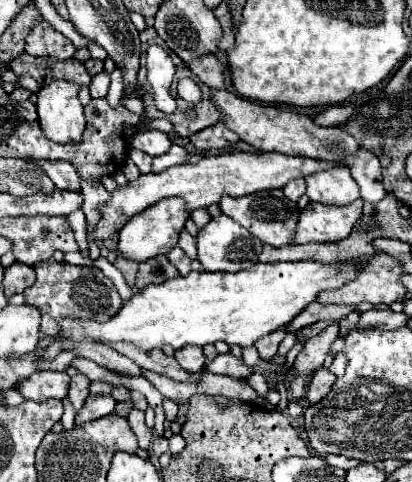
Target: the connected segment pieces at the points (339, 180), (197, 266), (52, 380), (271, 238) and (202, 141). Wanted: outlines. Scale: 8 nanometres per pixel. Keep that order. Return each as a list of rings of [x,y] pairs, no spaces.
[[[333,166],[325,172],[315,172],[305,178],[307,182],[307,196],[311,202],[321,204],[351,204],[359,198],[359,186],[351,178],[347,166]]]
[[[175,246],[167,256],[169,256],[171,264],[179,270],[179,274],[181,274],[181,276],[187,276],[191,270],[198,272],[203,270],[201,263],[198,260],[187,258],[187,254],[185,254],[179,246]]]
[[[35,372],[23,382],[19,382],[17,390],[25,396],[25,400],[43,402],[47,398],[63,400],[69,390],[69,374],[67,372]]]
[[[269,190],[269,192],[255,192],[249,196],[241,196],[241,198],[231,198],[225,196],[221,200],[221,212],[231,216],[235,222],[239,222],[241,226],[245,226],[251,234],[255,234],[263,244],[271,244],[275,248],[279,246],[287,246],[293,244],[293,236],[295,236],[295,226],[299,220],[299,208],[297,202],[291,202],[285,198],[285,194],[281,190]]]
[[[223,122],[209,126],[205,130],[195,132],[191,138],[191,148],[201,152],[201,150],[209,150],[209,148],[231,148],[239,142],[239,136],[235,136],[235,132],[231,132]]]

